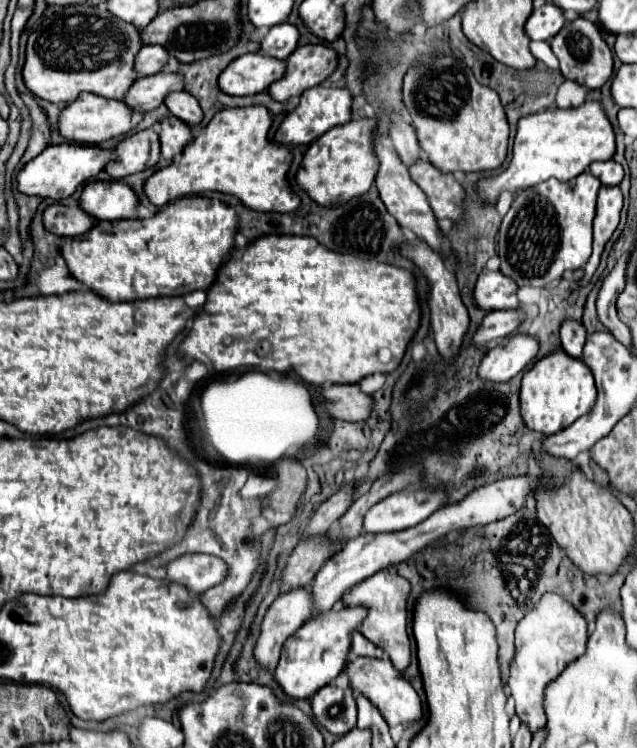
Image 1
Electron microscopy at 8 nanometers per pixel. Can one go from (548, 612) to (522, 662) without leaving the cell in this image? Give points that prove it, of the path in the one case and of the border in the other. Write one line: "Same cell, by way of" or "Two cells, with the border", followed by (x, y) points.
Same cell, by way of (536, 637)

